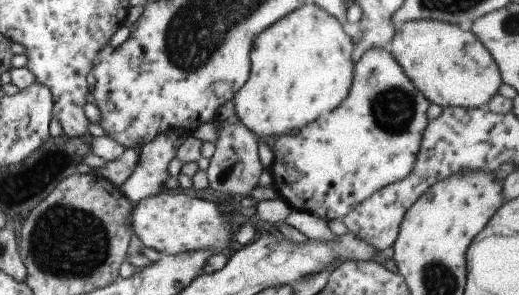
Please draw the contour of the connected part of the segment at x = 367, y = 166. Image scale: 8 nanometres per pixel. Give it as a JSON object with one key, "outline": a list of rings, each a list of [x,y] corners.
{"outline":[[[369,48],[361,59],[353,68],[353,79],[350,90],[342,101],[326,118],[316,119],[312,124],[305,126],[302,130],[291,135],[282,135],[276,141],[273,151],[273,162],[269,168],[271,177],[273,178],[272,185],[278,190],[280,196],[284,197],[296,210],[308,211],[312,214],[320,216],[324,220],[342,220],[349,212],[352,212],[360,202],[365,198],[372,196],[374,192],[384,188],[384,186],[406,178],[414,166],[416,155],[420,148],[420,141],[429,123],[426,117],[426,110],[430,106],[429,100],[414,86],[414,83],[406,76],[400,63],[391,55],[389,49]]]}

